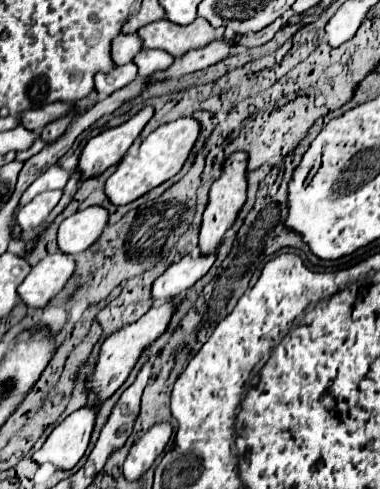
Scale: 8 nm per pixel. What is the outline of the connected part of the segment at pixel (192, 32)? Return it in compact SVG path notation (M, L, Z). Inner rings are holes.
M196 18L188 26L180 26L170 20L158 20L140 28L138 34L144 40L144 48L160 48L178 58L192 50L204 48L214 40L220 40L220 36L224 36L224 28L212 28L212 24L208 24L204 18Z

